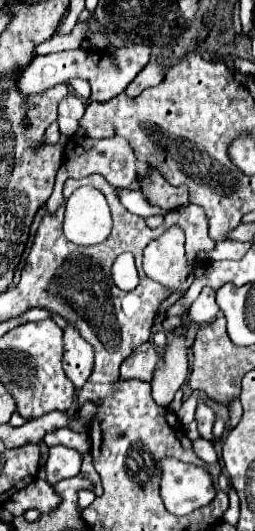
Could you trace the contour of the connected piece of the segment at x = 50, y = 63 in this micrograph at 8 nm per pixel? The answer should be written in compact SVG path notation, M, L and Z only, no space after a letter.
M122 45L116 53L106 49L74 49L74 51L60 51L44 57L34 57L34 61L26 67L26 71L18 79L18 89L22 93L42 93L56 83L66 83L68 79L82 77L92 87L92 99L110 101L112 97L120 95L132 79L148 65L150 61L150 47L148 45Z

